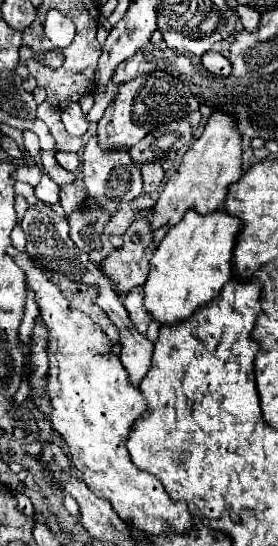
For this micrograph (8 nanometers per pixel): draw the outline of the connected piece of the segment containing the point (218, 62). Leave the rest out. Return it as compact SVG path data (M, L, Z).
M207 52L207 54L203 54L201 62L215 76L229 76L231 74L229 60L223 54L219 54L219 52Z

